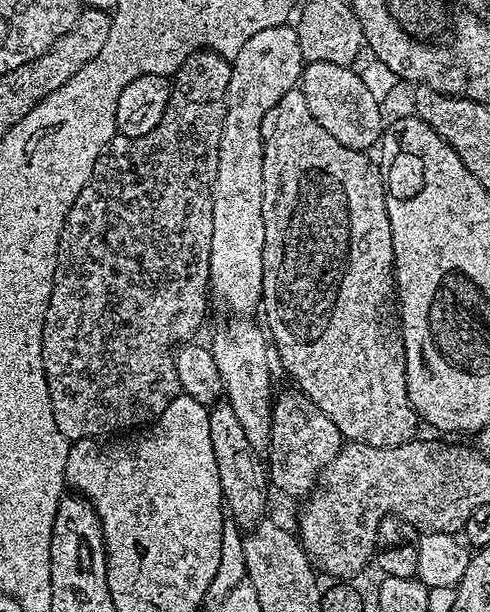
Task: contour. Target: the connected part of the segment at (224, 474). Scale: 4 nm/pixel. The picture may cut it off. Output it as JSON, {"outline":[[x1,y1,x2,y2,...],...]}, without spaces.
{"outline":[[217,402,209,408,209,425,211,447,215,450,215,466,219,466,219,486,224,507,238,528,248,530,266,515,265,499,271,493,262,453,251,446,239,418,235,418,235,410,231,410,227,402]]}

